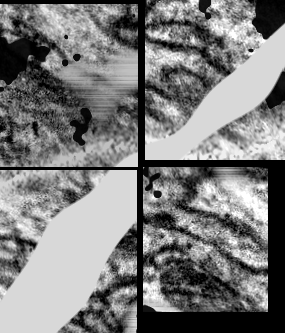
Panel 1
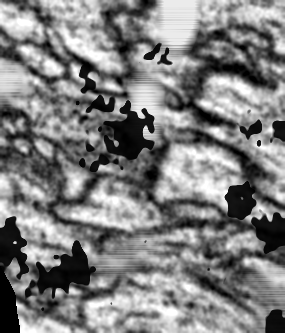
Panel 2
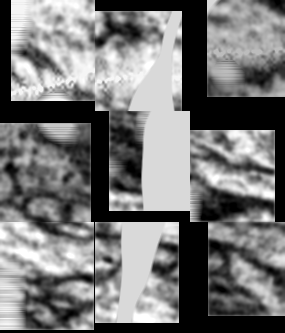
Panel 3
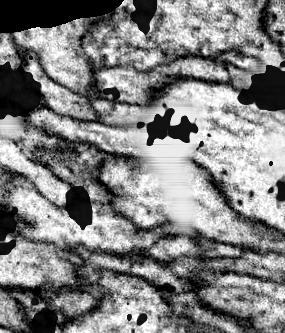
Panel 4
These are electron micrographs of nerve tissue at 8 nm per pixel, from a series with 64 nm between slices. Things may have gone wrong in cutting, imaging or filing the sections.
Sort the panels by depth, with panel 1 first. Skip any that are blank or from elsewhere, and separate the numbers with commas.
1, 3, 2, 4

